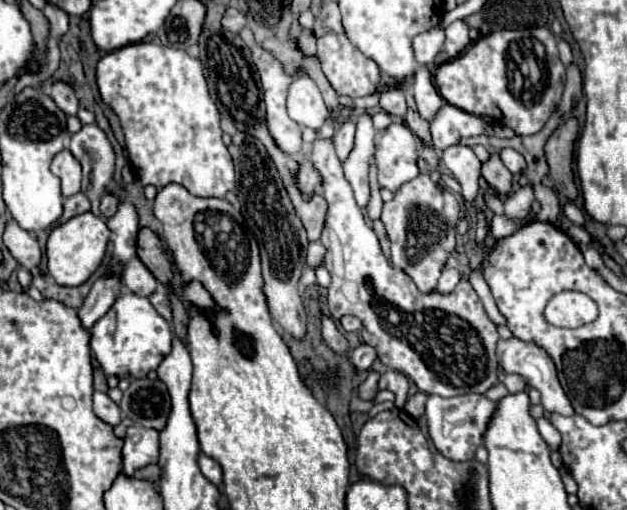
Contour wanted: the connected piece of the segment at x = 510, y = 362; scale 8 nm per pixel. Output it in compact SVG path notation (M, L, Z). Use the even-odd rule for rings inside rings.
M499 339L497 343L497 357L503 365L503 369L507 373L519 373L527 379L529 387L535 387L539 393L541 393L541 405L545 407L545 411L549 413L559 413L559 415L573 415L573 407L563 391L563 387L559 385L559 379L557 379L557 371L555 371L555 365L551 361L551 357L537 345L533 343L525 343L521 339L509 339L509 341L503 341Z

